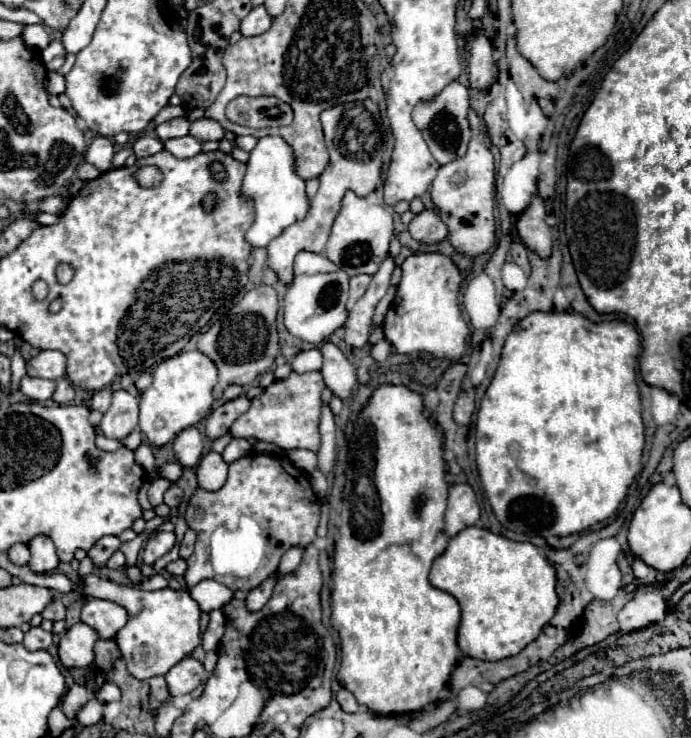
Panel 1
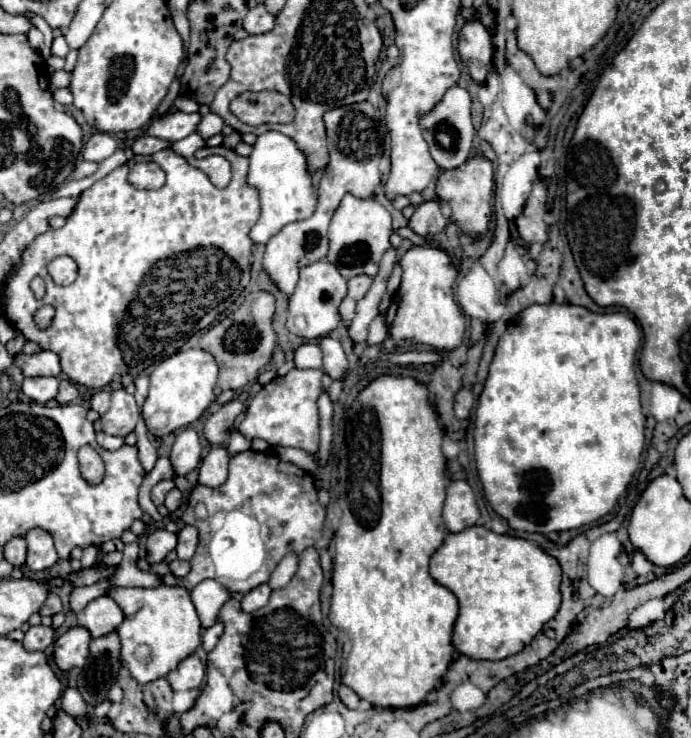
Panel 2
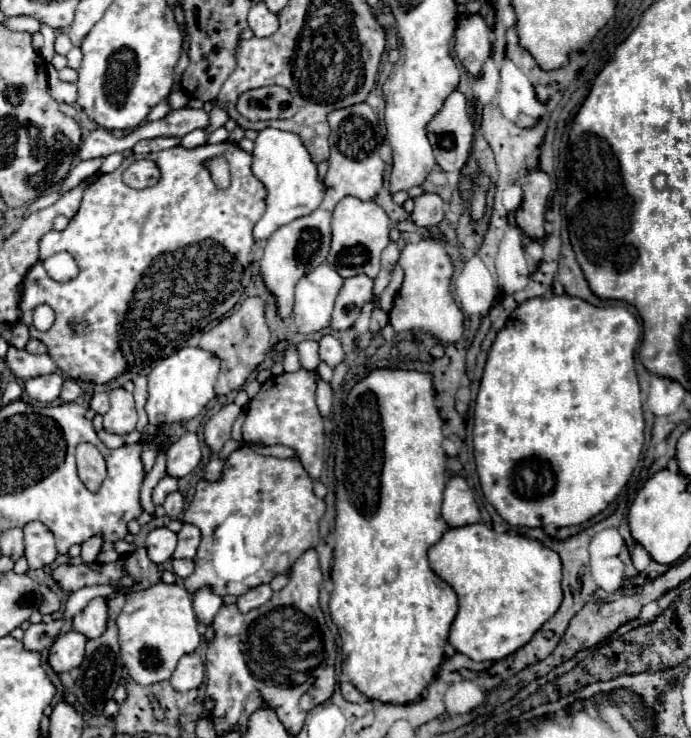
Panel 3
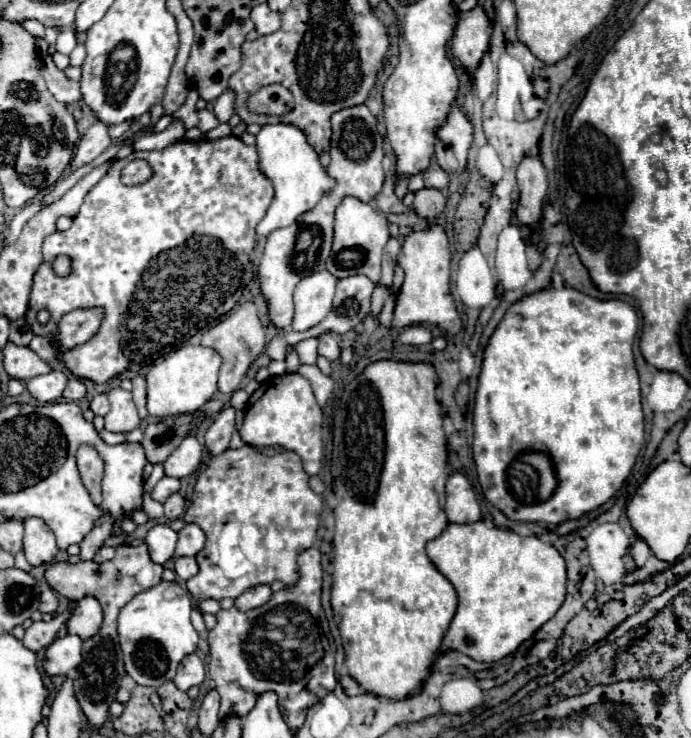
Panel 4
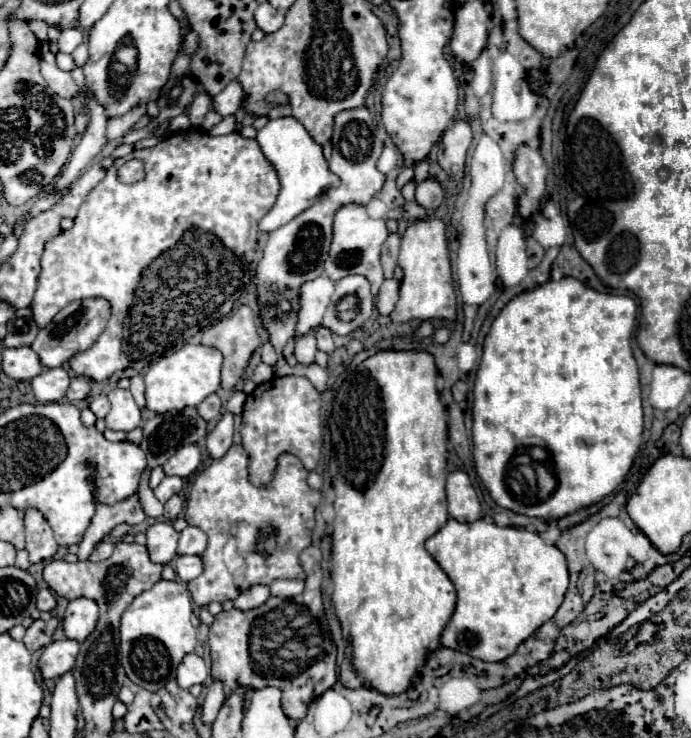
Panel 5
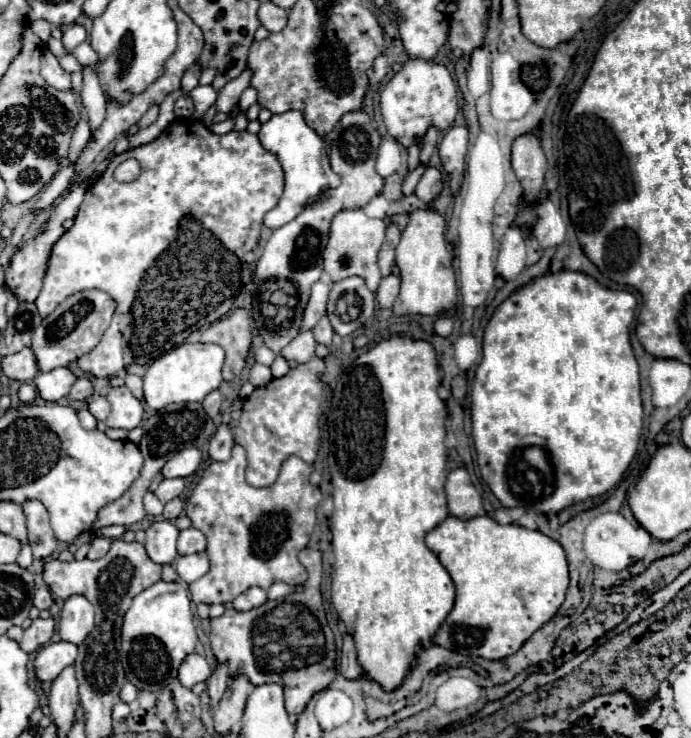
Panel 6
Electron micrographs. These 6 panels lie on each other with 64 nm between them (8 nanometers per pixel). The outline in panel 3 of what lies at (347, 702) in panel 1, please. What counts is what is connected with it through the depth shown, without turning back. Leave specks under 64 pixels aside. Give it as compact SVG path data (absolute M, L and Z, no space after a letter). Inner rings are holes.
M340 682L340 690L342 690L342 696L348 700L348 702L362 702L364 700L364 694L352 684L352 682Z

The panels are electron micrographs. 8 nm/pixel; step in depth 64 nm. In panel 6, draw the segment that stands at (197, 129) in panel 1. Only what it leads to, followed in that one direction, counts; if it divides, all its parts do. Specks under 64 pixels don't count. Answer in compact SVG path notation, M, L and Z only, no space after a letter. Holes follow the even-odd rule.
M244 68L244 72L238 78L228 82L220 90L220 96L218 96L218 102L216 102L218 112L230 112L234 108L234 104L240 100L240 94L250 86L250 80L252 80L252 70Z

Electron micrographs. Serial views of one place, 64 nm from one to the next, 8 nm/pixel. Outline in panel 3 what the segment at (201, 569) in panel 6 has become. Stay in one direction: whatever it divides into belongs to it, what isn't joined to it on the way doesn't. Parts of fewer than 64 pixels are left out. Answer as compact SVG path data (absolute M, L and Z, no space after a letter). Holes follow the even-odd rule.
M174 560L174 574L180 578L188 578L194 570L194 562L192 560Z

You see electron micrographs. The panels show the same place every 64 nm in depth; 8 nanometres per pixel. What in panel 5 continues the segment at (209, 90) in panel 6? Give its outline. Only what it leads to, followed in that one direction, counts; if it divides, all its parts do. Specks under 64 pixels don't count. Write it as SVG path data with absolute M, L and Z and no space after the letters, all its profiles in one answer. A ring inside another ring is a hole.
M200 90L194 98L194 102L192 102L190 112L188 112L188 118L190 118L192 126L200 126L204 122L204 116L210 110L210 104L212 104L212 96L206 90Z

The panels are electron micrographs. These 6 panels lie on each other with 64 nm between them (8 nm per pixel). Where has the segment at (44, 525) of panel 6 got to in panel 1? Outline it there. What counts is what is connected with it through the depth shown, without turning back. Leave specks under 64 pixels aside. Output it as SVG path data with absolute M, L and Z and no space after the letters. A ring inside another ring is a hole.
M38 534L36 538L32 538L32 542L28 542L28 548L30 548L30 570L38 572L38 574L44 574L44 572L50 572L58 566L58 556L56 556L56 548L54 548L54 542L48 538L48 536L42 536Z

